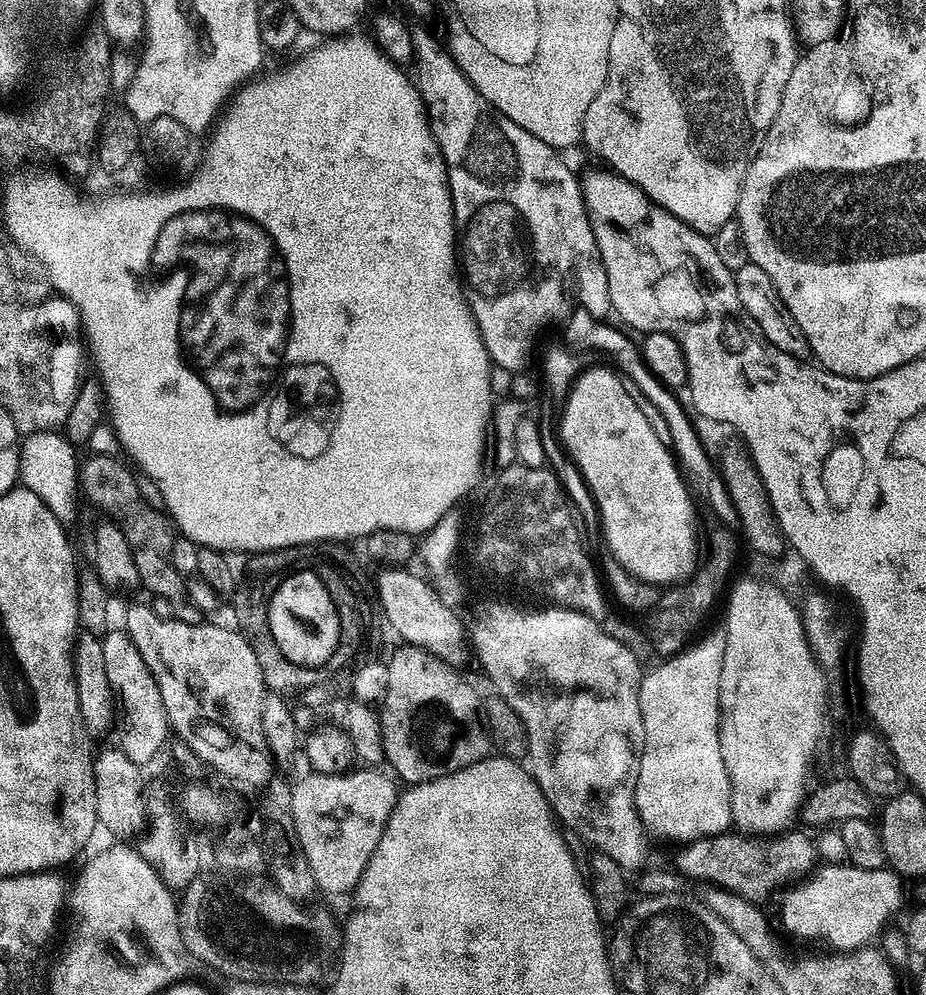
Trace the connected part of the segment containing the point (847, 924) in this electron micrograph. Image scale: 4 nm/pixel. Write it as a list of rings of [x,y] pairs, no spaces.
[[[847,862],[824,864],[787,889],[789,892],[780,904],[780,920],[792,936],[821,940],[837,948],[837,953],[851,954],[871,945],[884,923],[899,910],[904,896],[906,900],[906,888],[900,884],[901,877],[887,866],[866,870]]]

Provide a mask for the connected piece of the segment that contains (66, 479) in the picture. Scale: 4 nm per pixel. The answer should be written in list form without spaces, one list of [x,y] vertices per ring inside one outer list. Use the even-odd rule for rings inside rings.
[[[59,431],[50,432],[29,432],[23,437],[20,446],[20,474],[19,479],[22,481],[23,487],[29,488],[34,494],[38,494],[38,498],[42,498],[42,502],[46,502],[46,506],[55,514],[61,522],[69,522],[76,516],[76,496],[78,500],[78,489],[80,488],[80,468],[78,460],[76,464],[76,448],[67,440],[66,437],[60,436]]]

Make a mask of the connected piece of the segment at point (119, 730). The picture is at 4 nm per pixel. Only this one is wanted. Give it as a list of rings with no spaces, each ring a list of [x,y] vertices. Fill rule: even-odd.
[[[108,630],[102,636],[102,654],[106,665],[106,679],[110,682],[110,690],[118,705],[118,719],[114,724],[114,733],[118,739],[118,747],[130,758],[130,762],[147,766],[169,743],[170,725],[166,706],[162,702],[162,690],[158,682],[154,682],[154,674],[150,674],[150,666],[138,654],[138,646],[123,630]]]

